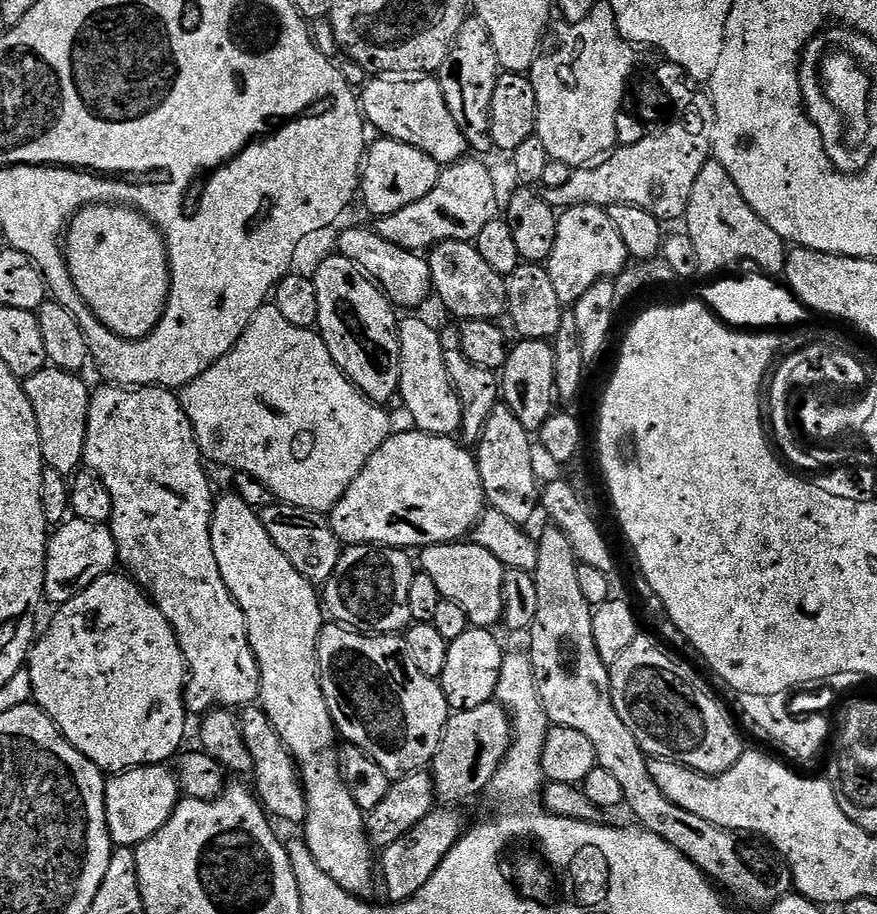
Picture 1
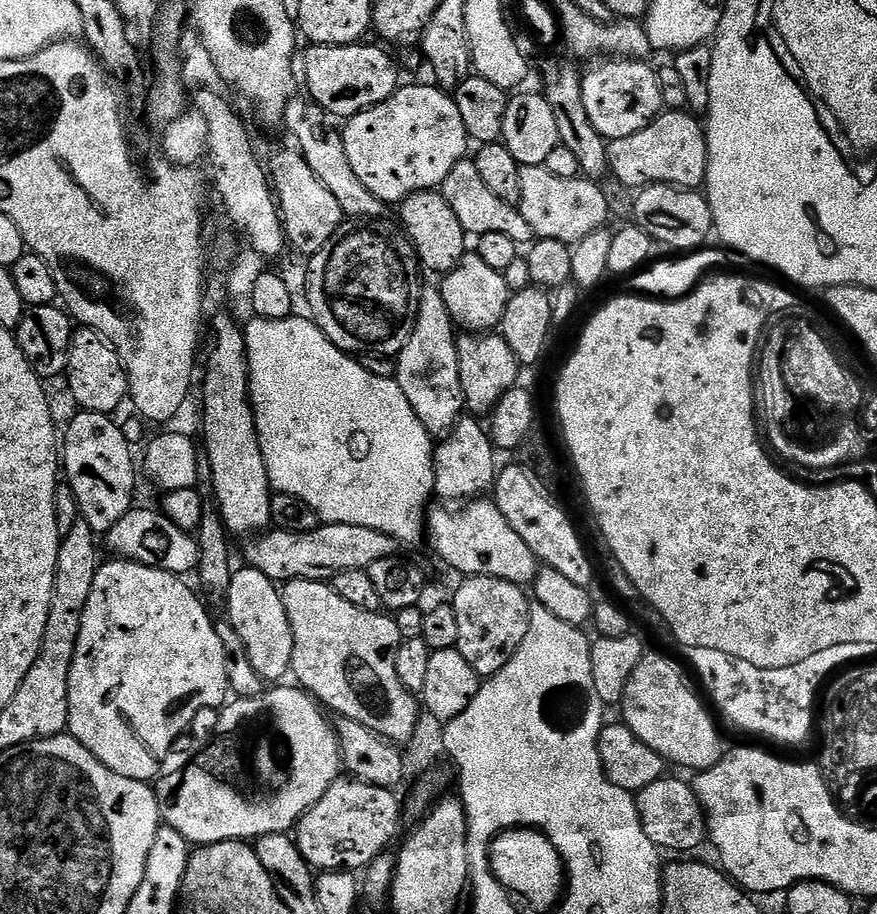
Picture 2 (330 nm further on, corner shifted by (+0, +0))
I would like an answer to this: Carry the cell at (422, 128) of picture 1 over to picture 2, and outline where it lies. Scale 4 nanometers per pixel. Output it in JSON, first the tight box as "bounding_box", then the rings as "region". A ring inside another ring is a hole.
{"bounding_box":[302,42,401,118],"region":[[[357,42],[354,44],[313,44],[303,49],[302,60],[304,56],[304,76],[302,72],[302,80],[308,83],[308,92],[317,100],[315,103],[321,109],[325,108],[332,116],[344,116],[343,118],[351,118],[357,116],[359,112],[365,112],[367,108],[378,106],[382,102],[386,102],[386,98],[390,98],[401,87],[400,72],[396,69],[396,64],[383,52],[380,48],[375,48],[369,42]]]}

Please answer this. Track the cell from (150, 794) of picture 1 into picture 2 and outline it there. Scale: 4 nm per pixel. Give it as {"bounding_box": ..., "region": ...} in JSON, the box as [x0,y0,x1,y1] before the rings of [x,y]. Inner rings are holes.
{"bounding_box":[163,686,341,846],"region":[[[272,686],[259,696],[236,698],[223,705],[216,724],[217,740],[193,758],[172,801],[163,805],[163,823],[178,830],[189,845],[203,846],[227,840],[255,842],[262,836],[291,833],[318,798],[330,790],[335,780],[341,779],[340,743],[333,721],[324,717],[325,709],[303,688],[280,687],[284,686]]]}

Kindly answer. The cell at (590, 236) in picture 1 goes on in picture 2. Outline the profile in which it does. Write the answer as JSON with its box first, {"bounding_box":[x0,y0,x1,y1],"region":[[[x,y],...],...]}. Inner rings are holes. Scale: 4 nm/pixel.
{"bounding_box":[520,167,610,246],"region":[[[521,167],[520,202],[522,218],[530,226],[533,237],[553,240],[573,246],[582,242],[587,235],[603,229],[610,220],[604,189],[597,181],[575,176],[554,178],[544,167]]]}

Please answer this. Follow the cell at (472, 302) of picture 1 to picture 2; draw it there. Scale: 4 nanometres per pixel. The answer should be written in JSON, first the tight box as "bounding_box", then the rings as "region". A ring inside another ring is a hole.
{"bounding_box":[398,190,470,274],"region":[[[433,190],[431,192],[415,192],[400,201],[398,205],[400,220],[404,223],[404,232],[420,259],[424,268],[429,268],[435,274],[443,274],[454,270],[458,262],[466,255],[470,248],[470,240],[464,231],[462,222],[450,210],[450,202],[446,202],[443,191]]]}

